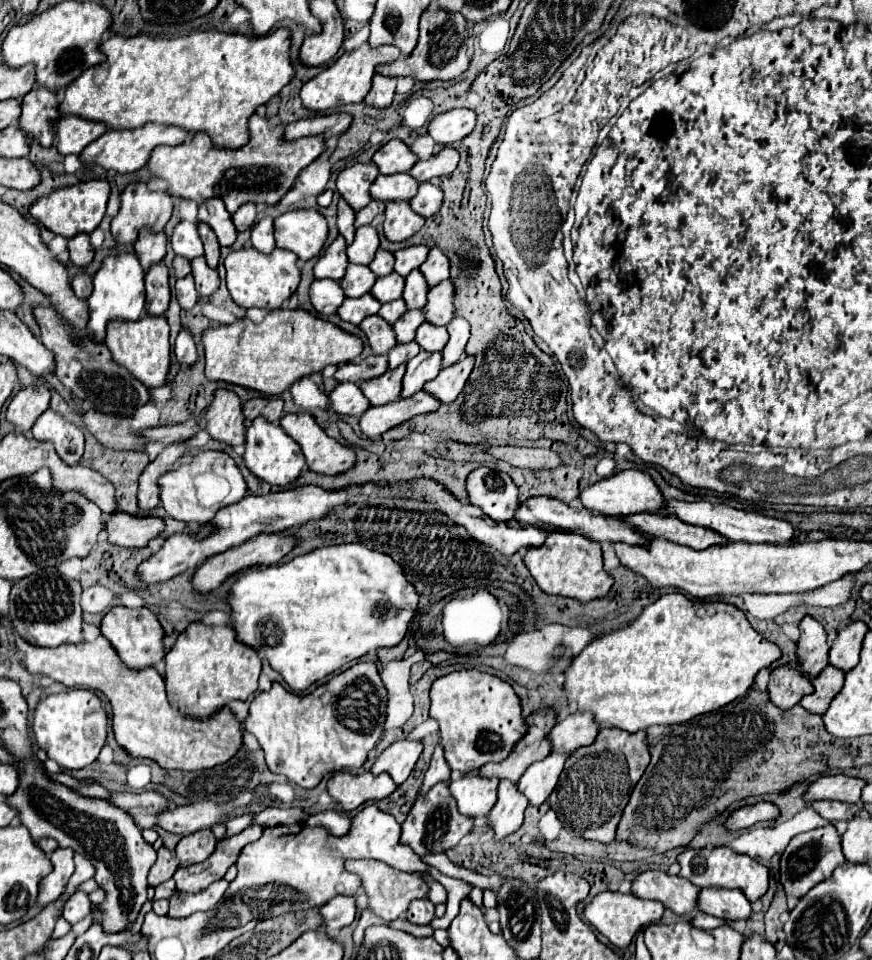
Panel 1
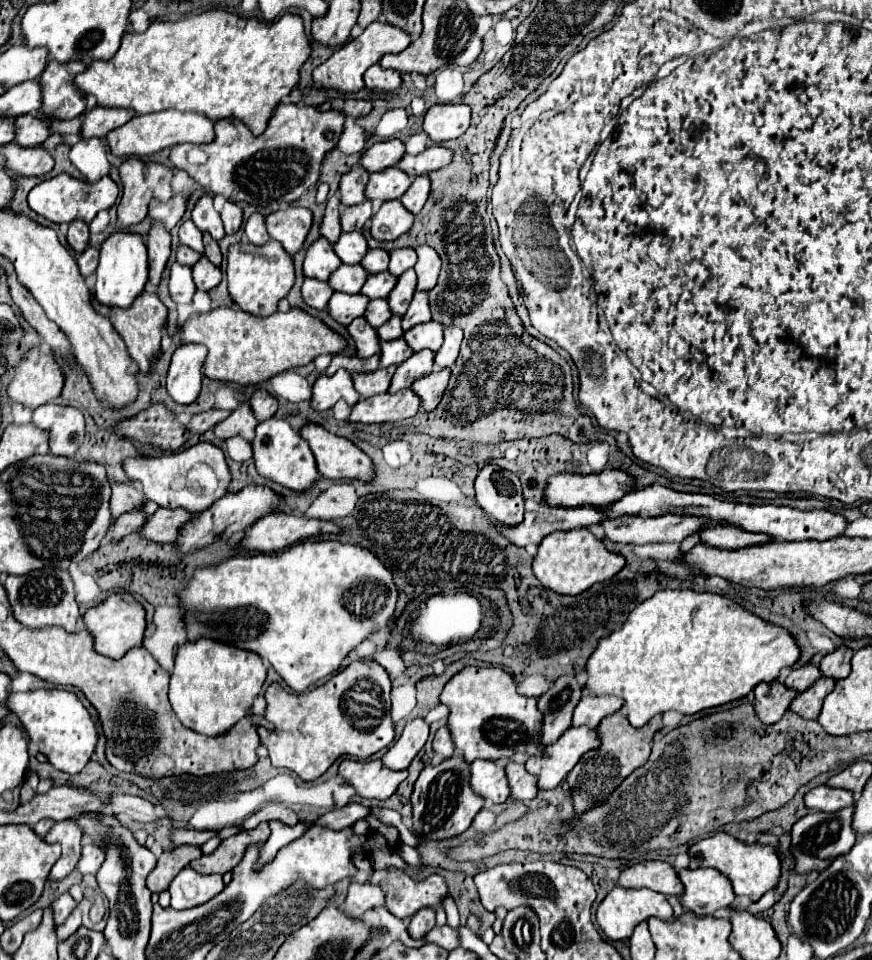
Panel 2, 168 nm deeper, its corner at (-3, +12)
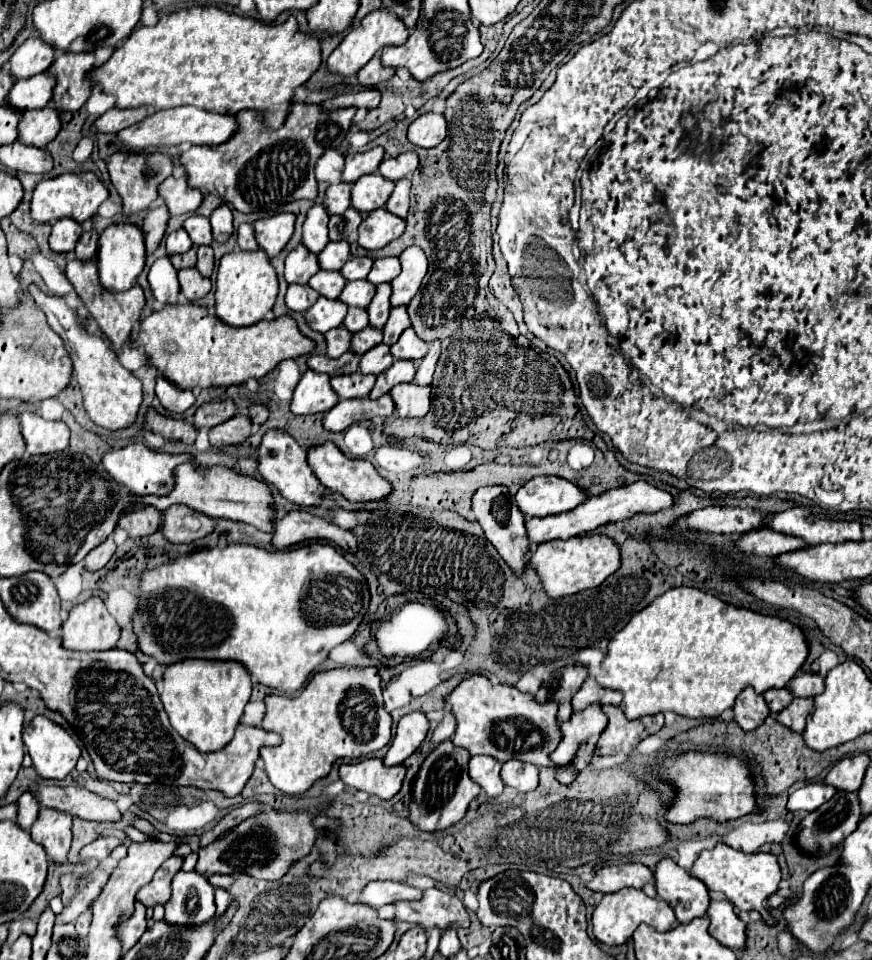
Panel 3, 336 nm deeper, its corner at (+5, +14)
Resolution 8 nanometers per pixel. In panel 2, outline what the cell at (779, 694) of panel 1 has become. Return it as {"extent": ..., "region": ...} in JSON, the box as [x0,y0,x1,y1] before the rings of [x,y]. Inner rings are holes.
{"extent":[754,682,796,724],"region":[[[760,682],[754,688],[754,708],[762,724],[776,724],[784,712],[790,708],[790,702],[796,698],[796,692],[786,688],[780,682]]]}

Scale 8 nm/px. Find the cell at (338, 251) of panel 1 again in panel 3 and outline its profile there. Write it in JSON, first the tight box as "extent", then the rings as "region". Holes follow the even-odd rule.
{"extent":[284,244,320,284],"region":[[[300,244],[298,248],[294,248],[288,256],[286,256],[286,270],[284,270],[284,278],[288,284],[296,282],[296,284],[308,284],[308,280],[320,270],[318,264],[318,256],[312,254],[304,244]]]}

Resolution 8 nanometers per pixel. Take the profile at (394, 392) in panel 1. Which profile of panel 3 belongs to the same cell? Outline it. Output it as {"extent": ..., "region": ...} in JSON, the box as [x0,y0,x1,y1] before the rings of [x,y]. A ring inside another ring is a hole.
{"extent":[330,372,376,398],"region":[[[360,372],[342,374],[342,376],[334,376],[330,384],[340,398],[366,398],[376,384],[376,376],[374,374],[366,376]]]}

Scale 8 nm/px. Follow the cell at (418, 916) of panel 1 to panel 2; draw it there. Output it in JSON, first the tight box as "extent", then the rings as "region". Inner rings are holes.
{"extent":[408,908,436,940],"region":[[[422,908],[420,912],[416,912],[412,916],[412,922],[408,926],[408,934],[414,940],[422,940],[434,926],[436,926],[436,920],[434,920],[432,908]]]}

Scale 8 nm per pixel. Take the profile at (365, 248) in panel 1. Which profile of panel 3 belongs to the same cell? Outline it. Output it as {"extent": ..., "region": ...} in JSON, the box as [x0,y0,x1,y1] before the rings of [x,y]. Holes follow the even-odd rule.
{"extent":[318,240,352,270],"region":[[[338,240],[338,242],[330,242],[318,254],[318,262],[320,262],[320,268],[324,268],[324,270],[340,270],[350,256],[352,256],[350,244],[346,240]]]}

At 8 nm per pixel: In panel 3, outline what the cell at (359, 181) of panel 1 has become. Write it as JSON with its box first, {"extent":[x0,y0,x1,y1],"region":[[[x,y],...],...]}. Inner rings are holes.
{"extent":[324,182,352,214],"region":[[[346,182],[328,186],[324,194],[324,206],[328,214],[344,214],[344,210],[350,206],[350,188],[352,184],[346,184]]]}

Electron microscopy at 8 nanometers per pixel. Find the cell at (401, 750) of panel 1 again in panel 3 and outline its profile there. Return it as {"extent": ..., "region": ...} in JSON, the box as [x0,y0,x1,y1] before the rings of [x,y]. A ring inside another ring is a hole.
{"extent":[384,712,428,766],"region":[[[422,712],[402,716],[396,726],[396,736],[390,742],[388,754],[384,756],[384,766],[402,764],[422,744],[426,734],[428,734],[428,720]]]}

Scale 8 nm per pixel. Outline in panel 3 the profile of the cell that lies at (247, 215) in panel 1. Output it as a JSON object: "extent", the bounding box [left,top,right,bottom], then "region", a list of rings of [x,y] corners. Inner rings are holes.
{"extent":[210,204,232,242],"region":[[[226,204],[218,206],[212,216],[210,216],[210,224],[212,224],[212,234],[214,234],[214,240],[218,242],[226,242],[232,234],[232,212]]]}

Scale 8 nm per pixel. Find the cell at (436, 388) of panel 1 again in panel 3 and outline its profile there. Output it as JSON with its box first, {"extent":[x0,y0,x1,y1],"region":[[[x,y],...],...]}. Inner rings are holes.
{"extent":[392,382,432,418],"region":[[[404,382],[392,388],[392,398],[396,402],[396,414],[402,418],[422,418],[430,408],[432,386],[418,386],[414,382]]]}

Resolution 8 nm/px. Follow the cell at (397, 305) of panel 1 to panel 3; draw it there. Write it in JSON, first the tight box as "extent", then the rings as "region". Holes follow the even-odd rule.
{"extent":[344,306,368,332],"region":[[[352,306],[352,308],[348,310],[348,316],[346,316],[346,320],[344,320],[344,326],[346,326],[348,330],[352,330],[352,332],[364,330],[364,328],[368,326],[368,312],[366,312],[364,308]]]}

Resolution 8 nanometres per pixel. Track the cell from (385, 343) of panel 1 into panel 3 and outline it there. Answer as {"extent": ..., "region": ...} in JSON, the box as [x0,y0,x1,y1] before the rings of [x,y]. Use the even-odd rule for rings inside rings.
{"extent":[326,326,352,358],"region":[[[338,326],[336,330],[326,332],[326,342],[328,342],[328,358],[340,358],[350,350],[352,344],[352,332],[344,326]]]}

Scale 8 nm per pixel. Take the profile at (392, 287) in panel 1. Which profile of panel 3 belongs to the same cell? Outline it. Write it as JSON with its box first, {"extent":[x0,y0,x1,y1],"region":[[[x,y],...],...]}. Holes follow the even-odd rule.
{"extent":[340,280,376,308],"region":[[[352,280],[346,284],[346,288],[340,294],[340,300],[348,306],[360,306],[366,308],[368,302],[374,298],[376,286],[368,280]]]}

